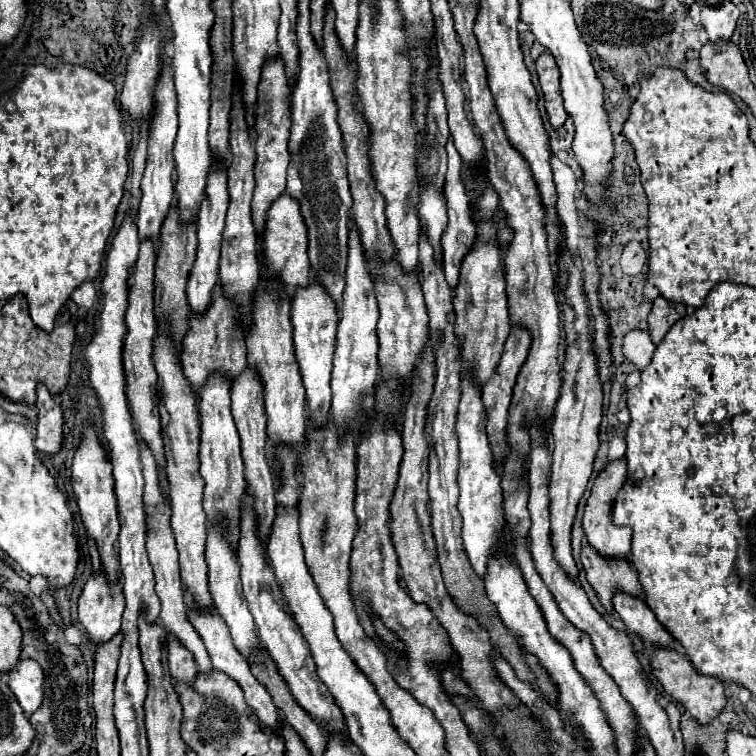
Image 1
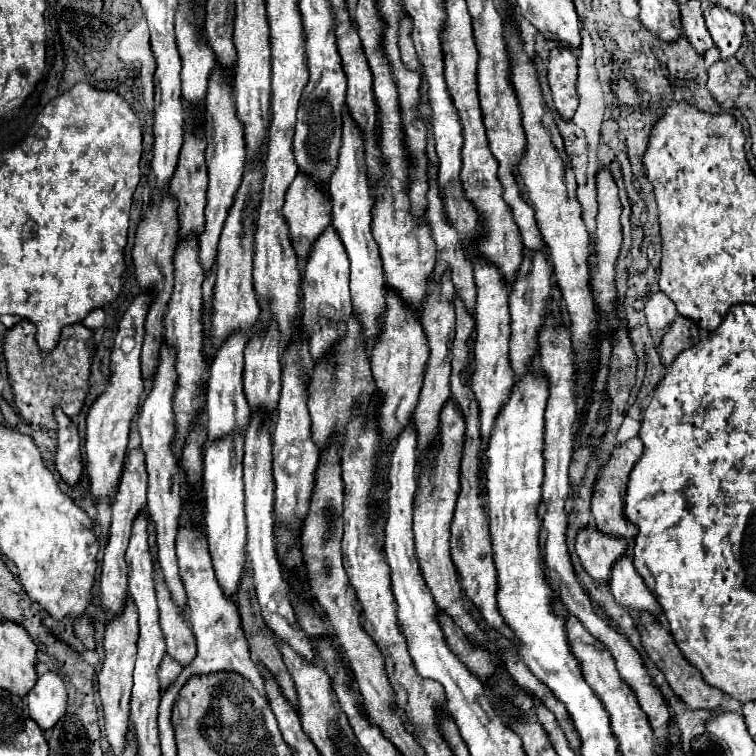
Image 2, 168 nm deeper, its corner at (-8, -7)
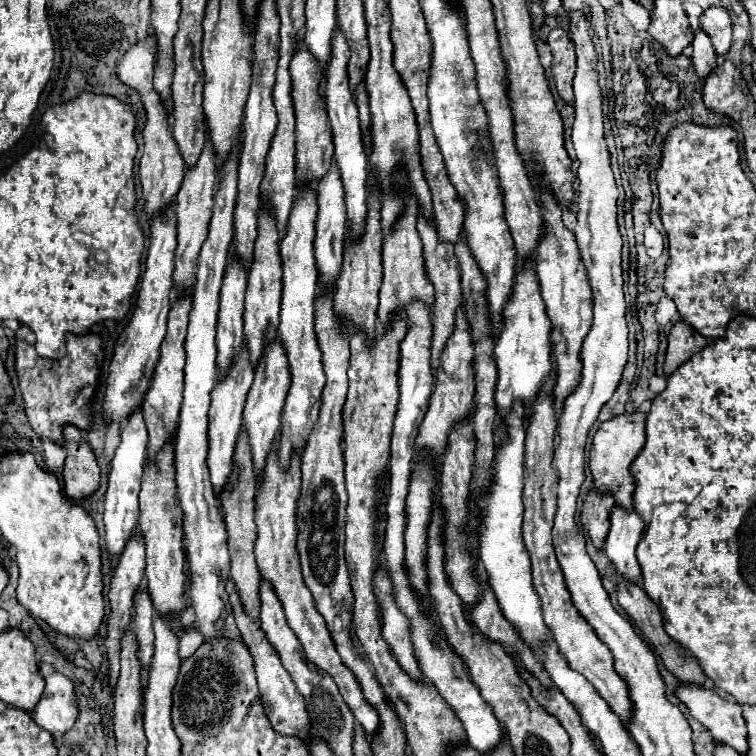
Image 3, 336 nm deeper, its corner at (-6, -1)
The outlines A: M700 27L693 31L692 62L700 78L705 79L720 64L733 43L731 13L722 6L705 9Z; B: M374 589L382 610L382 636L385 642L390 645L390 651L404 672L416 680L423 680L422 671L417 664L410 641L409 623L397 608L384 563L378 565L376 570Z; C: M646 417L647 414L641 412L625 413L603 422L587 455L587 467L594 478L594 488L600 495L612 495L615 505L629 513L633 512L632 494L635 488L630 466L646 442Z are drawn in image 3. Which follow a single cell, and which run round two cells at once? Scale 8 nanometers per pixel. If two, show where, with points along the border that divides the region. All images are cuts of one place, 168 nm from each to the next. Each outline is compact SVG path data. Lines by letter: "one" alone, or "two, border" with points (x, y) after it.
A: two, border (699, 28), (707, 34), (715, 53), (720, 59)
B: one
C: one

